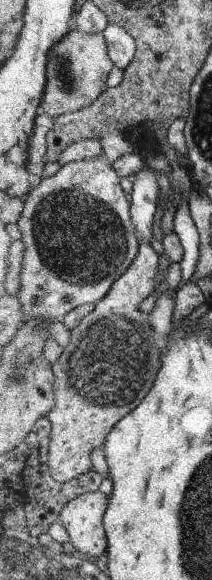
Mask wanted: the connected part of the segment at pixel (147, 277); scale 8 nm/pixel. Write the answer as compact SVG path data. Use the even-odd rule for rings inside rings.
M142 242L140 255L133 262L123 278L112 287L109 295L98 303L91 315L72 331L72 342L64 348L63 355L53 364L57 374L56 398L57 407L49 414L53 422L52 440L49 445L49 465L53 469L53 477L61 483L72 482L83 474L94 469L93 454L104 448L109 434L116 429L117 424L135 411L155 387L157 375L161 371L163 353L157 345L155 329L149 322L149 314L141 311L145 299L149 299L157 291L157 275L161 267L159 253L151 242Z

